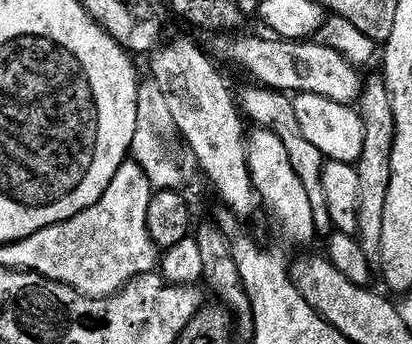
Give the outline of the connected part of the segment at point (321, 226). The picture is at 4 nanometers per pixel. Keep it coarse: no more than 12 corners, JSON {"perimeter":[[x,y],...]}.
{"perimeter":[[248,84],[238,109],[286,144],[317,235],[334,227],[322,188],[325,156],[306,140],[287,93]]}

